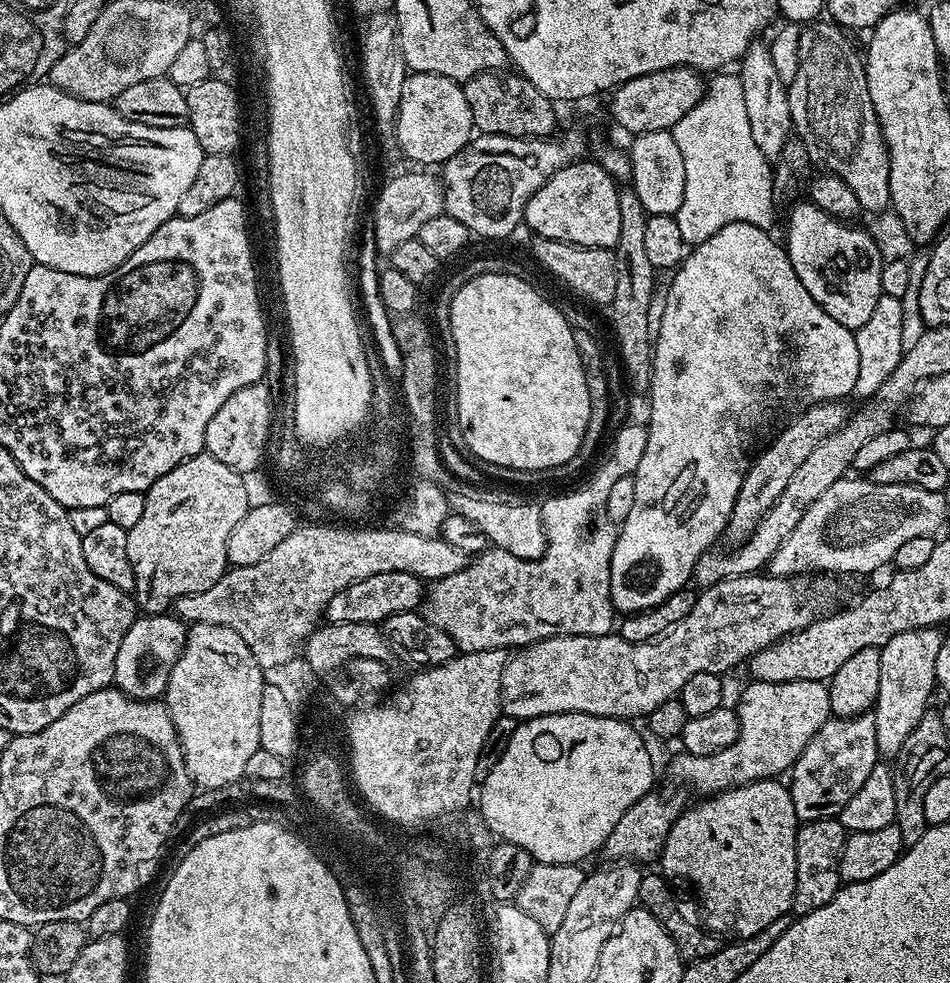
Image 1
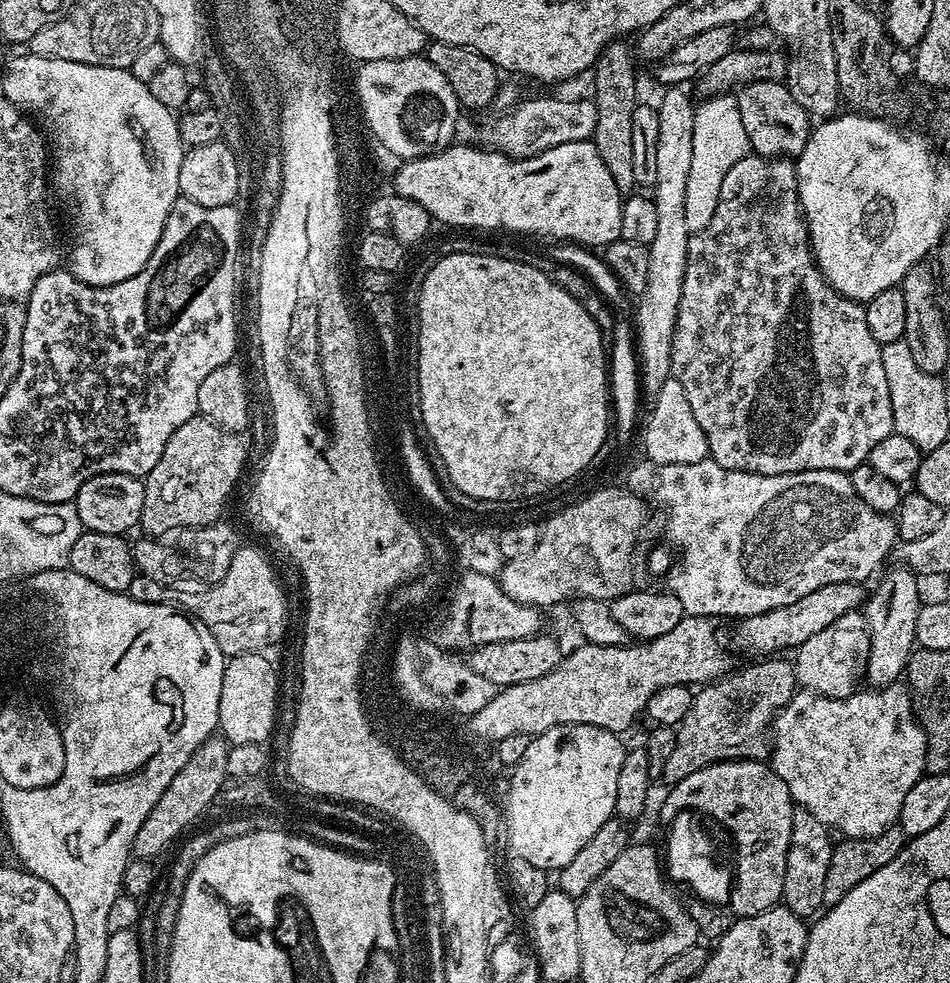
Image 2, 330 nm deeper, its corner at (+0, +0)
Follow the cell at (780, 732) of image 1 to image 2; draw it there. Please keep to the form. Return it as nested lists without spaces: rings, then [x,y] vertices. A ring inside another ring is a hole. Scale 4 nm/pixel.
[[[863,611],[842,614],[838,622],[826,626],[826,630],[814,634],[814,638],[802,642],[802,646],[795,649],[794,667],[797,685],[803,691],[817,692],[820,696],[841,700],[851,696],[861,687],[868,671],[869,658],[870,634],[868,623],[864,621]]]

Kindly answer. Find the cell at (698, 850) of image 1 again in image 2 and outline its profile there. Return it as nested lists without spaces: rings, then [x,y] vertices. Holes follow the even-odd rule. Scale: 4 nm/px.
[[[723,760],[710,766],[702,766],[702,770],[694,770],[694,774],[682,778],[682,782],[671,785],[667,791],[660,804],[660,820],[664,826],[670,825],[678,814],[694,812],[713,816],[726,831],[732,832],[732,840],[736,843],[736,868],[734,867],[731,886],[731,911],[737,917],[753,916],[777,907],[784,895],[786,854],[792,833],[794,801],[786,782],[778,778],[774,769],[759,760]]]

